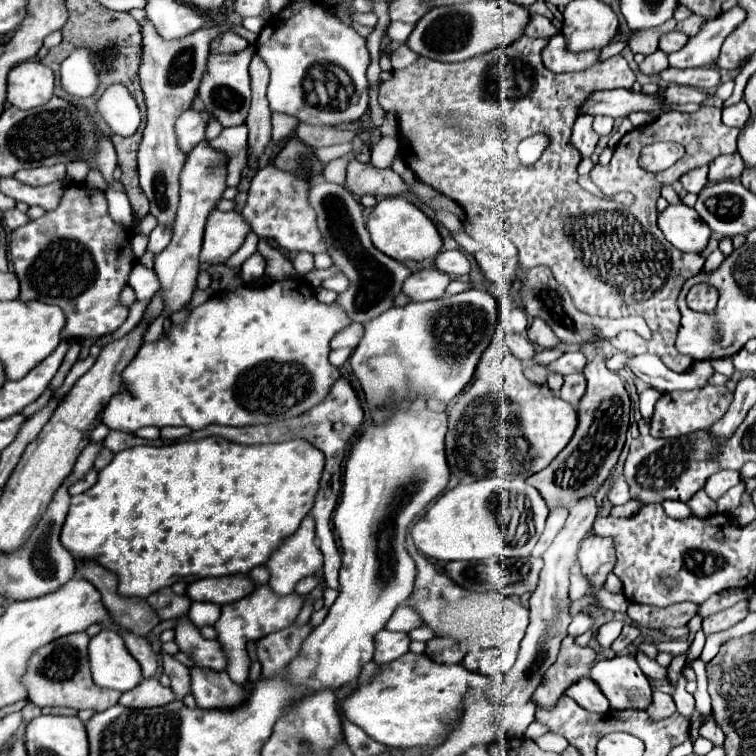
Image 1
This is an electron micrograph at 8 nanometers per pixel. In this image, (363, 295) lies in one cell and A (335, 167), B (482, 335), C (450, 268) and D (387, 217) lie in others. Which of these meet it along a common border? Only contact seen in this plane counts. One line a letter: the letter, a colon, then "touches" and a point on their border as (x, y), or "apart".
A: touches (333, 182)
B: touches (376, 315)
C: apart
D: touches (382, 251)

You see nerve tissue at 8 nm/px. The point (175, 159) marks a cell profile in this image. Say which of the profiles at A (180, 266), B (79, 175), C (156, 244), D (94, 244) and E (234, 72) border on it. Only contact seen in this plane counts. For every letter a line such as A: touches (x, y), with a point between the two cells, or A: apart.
A: touches (178, 192)
B: apart
C: touches (164, 227)
D: apart
E: touches (203, 74)

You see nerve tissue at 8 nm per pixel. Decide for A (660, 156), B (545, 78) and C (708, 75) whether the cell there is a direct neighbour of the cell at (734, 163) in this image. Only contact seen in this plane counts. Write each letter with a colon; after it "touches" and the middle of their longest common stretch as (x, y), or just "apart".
A: apart
B: touches (722, 155)
C: apart

